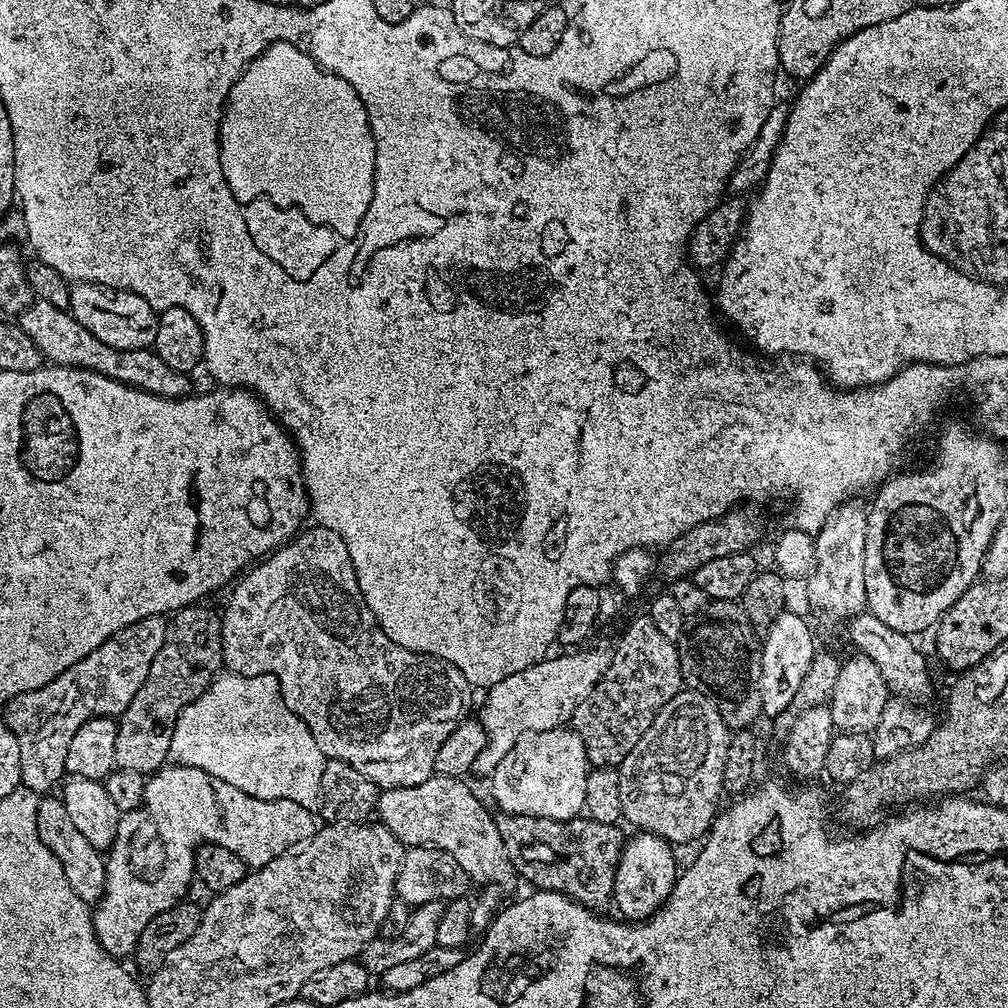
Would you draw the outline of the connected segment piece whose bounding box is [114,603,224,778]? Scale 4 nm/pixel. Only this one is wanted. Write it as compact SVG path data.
M203 603L192 604L168 620L166 642L162 642L162 650L154 654L146 682L142 682L130 706L118 717L118 739L114 742L116 768L134 770L134 774L147 778L165 767L169 763L170 738L174 738L174 726L182 710L198 699L224 668L221 613L204 607Z

